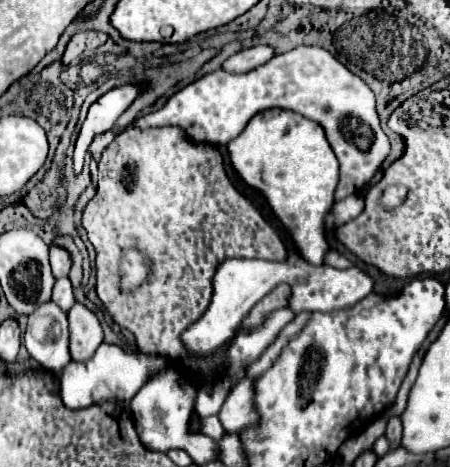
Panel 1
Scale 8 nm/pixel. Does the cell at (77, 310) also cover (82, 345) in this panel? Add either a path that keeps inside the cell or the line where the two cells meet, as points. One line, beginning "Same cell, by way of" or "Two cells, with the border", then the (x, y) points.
Same cell, by way of (91, 331)

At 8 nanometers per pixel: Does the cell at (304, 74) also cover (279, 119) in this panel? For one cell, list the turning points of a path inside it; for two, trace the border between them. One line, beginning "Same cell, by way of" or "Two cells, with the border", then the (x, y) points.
Two cells, with the border (242, 133), (248, 122), (258, 112), (272, 108), (292, 110), (292, 112), (297, 112), (310, 120), (314, 120), (314, 122), (318, 122), (321, 127)

